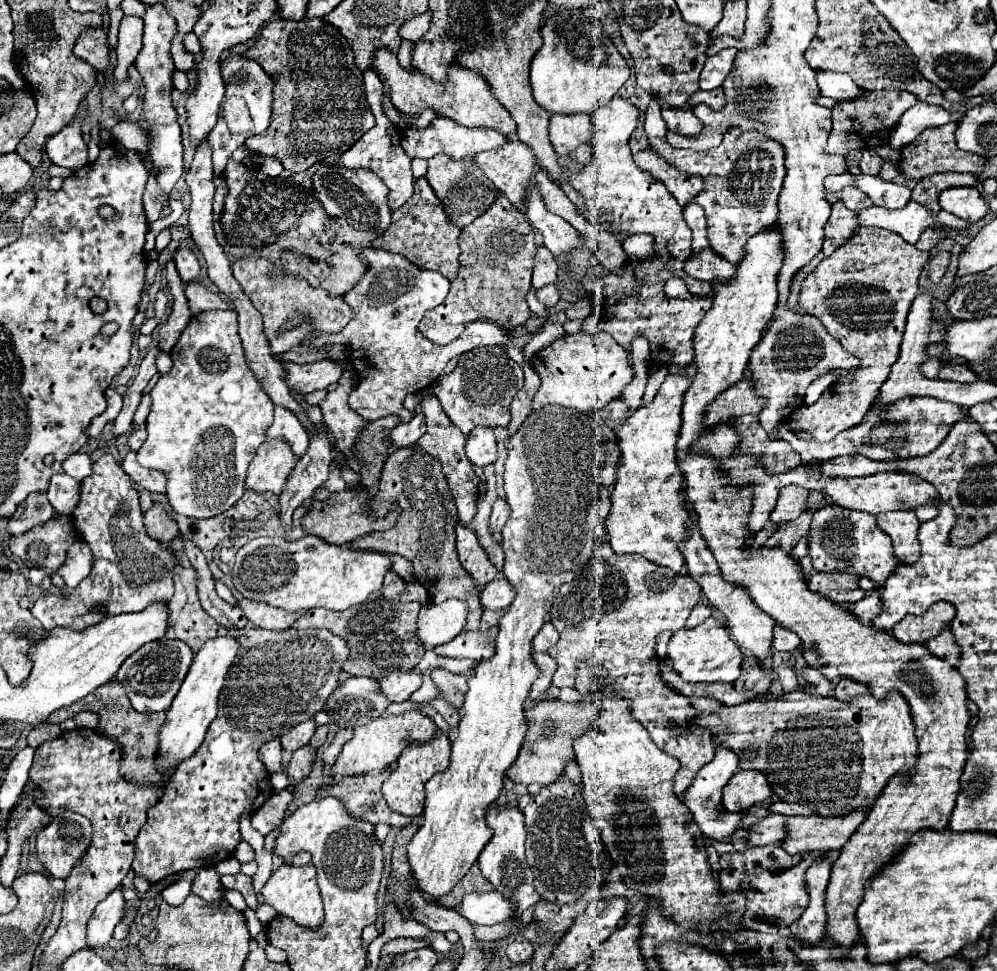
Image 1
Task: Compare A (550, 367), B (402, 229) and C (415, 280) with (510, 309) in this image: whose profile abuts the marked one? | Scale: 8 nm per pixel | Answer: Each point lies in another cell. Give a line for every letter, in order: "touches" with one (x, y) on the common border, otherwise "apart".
A: apart
B: touches (458, 256)
C: touches (462, 332)

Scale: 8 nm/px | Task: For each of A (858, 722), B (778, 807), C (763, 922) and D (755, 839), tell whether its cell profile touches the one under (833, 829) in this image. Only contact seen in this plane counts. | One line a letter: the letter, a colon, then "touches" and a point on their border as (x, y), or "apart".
A: touches (841, 815)
B: touches (799, 815)
C: touches (795, 853)
D: touches (785, 830)

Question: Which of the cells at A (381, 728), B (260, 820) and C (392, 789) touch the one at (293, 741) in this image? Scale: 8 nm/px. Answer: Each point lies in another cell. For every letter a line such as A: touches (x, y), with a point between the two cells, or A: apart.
A: apart
B: apart
C: apart

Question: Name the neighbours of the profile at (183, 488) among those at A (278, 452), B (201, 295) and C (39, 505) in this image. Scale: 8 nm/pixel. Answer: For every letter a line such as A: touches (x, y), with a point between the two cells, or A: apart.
A: touches (250, 462)
B: touches (211, 309)
C: apart

